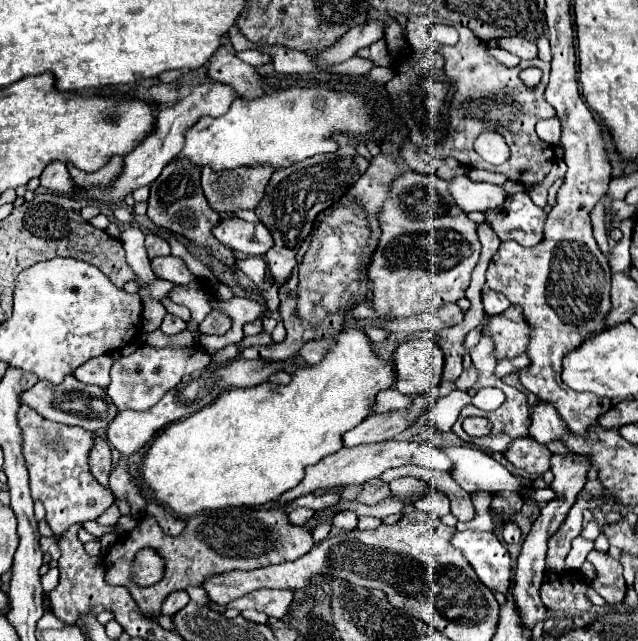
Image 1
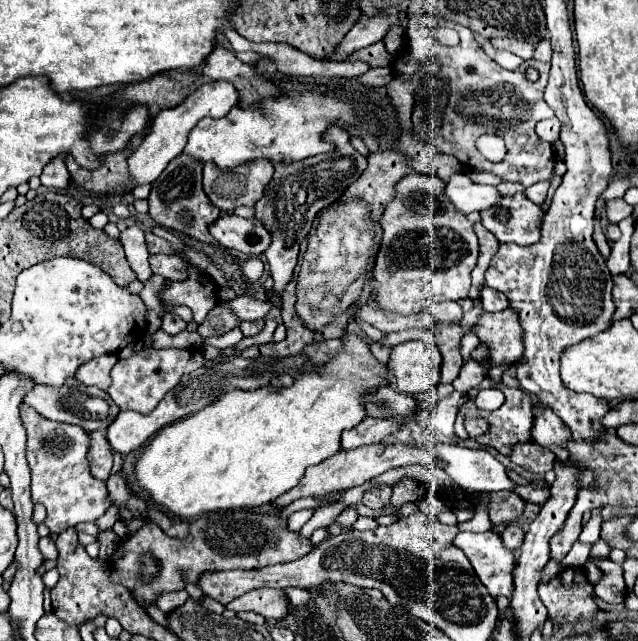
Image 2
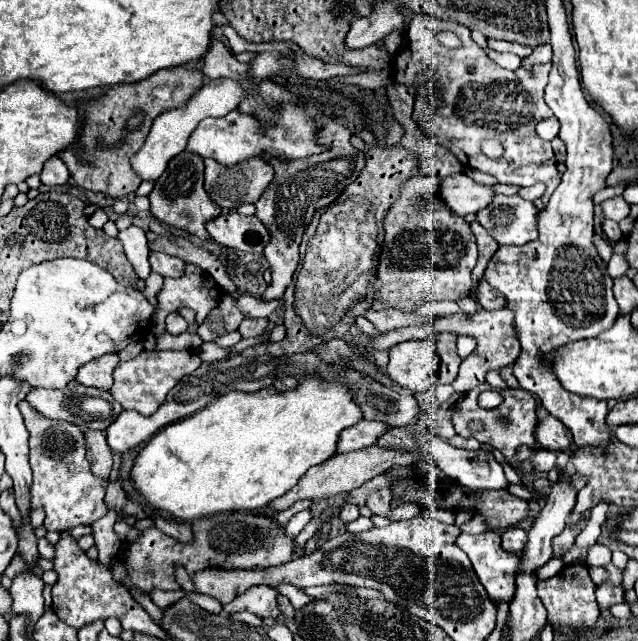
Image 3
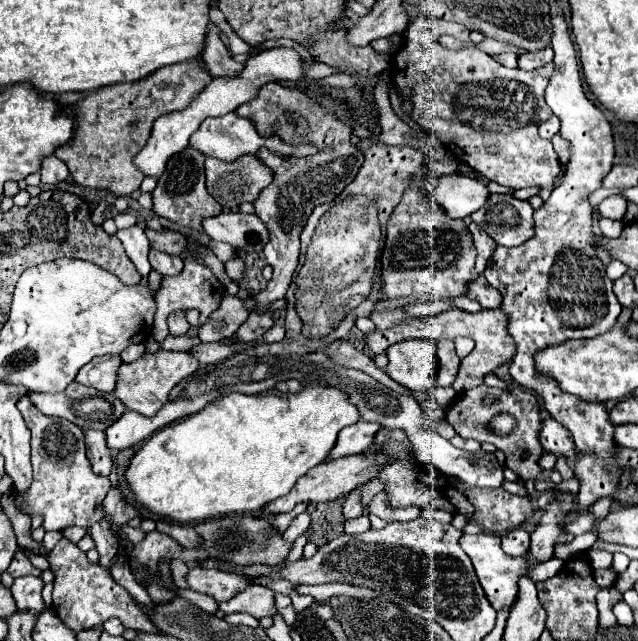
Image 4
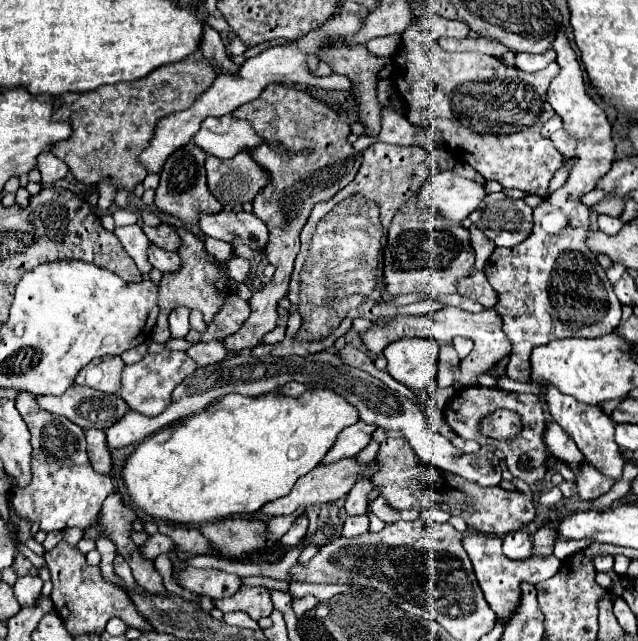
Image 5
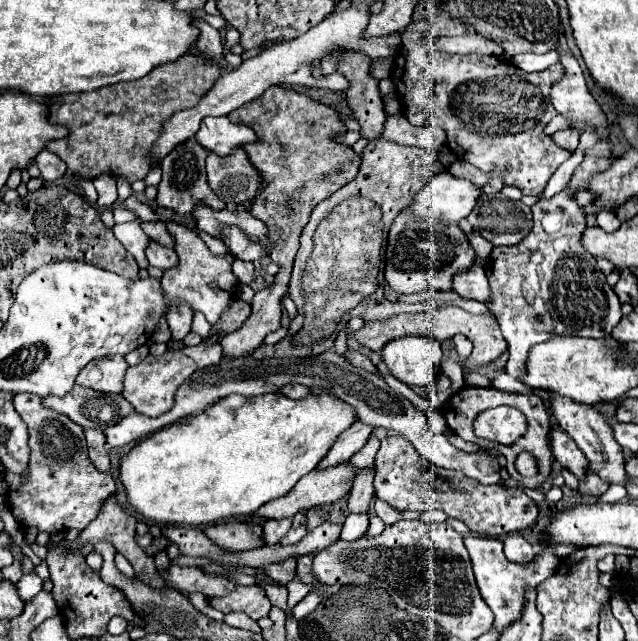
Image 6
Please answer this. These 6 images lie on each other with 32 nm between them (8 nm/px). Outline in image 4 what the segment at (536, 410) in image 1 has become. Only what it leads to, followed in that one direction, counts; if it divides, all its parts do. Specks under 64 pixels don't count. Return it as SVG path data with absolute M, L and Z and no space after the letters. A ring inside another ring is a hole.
M548 418L544 420L544 432L542 432L542 444L546 452L552 452L556 456L566 456L566 458L578 458L576 444L572 444L572 436L556 424L556 420Z

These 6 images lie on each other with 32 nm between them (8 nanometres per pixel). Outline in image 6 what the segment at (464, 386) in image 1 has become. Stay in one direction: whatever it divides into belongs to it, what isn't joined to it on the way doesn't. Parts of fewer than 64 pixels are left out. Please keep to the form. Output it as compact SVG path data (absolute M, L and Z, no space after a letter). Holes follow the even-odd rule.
M448 306L444 310L432 310L432 312L422 312L422 314L398 314L386 320L370 320L366 322L360 330L352 332L352 336L364 344L370 346L372 350L380 350L386 342L400 338L400 336L428 336L428 338L452 338L454 334L464 334L472 344L474 350L470 357L463 364L463 374L468 374L474 366L482 366L494 358L498 358L506 348L506 340L500 336L500 328L496 324L494 314L482 314L482 316L474 316L470 312L460 310L458 306Z

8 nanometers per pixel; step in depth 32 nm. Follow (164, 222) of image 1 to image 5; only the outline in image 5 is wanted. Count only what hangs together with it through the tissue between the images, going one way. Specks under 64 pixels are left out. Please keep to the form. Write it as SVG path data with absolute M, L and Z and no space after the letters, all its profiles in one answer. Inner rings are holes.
M188 142L186 146L178 148L174 154L166 158L154 200L158 210L164 210L176 218L182 218L186 224L196 226L198 212L220 212L224 208L208 190L204 160L206 160L206 152L200 150L194 142Z

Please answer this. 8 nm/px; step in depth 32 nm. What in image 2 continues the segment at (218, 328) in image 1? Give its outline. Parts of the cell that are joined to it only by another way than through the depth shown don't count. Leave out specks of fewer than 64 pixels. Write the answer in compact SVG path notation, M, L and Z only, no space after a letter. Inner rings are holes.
M228 300L220 302L216 308L212 308L212 312L208 312L206 320L198 326L198 334L202 338L210 338L210 336L220 336L230 332L234 326L238 326L240 320L238 316L232 312Z

